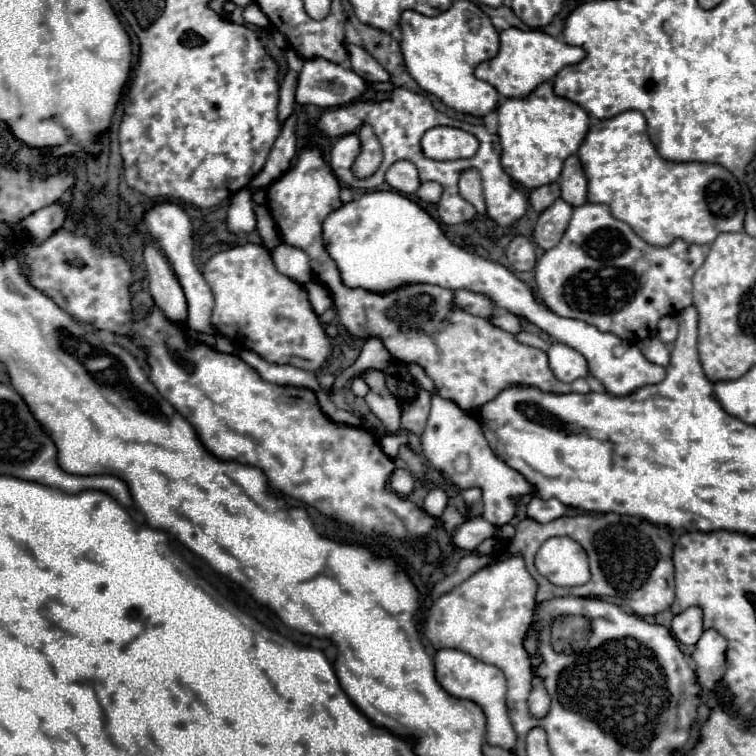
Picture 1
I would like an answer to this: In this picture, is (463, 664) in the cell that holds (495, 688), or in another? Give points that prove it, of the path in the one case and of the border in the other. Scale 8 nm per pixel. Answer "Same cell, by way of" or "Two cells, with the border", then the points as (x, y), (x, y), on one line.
Same cell, by way of (480, 676)

